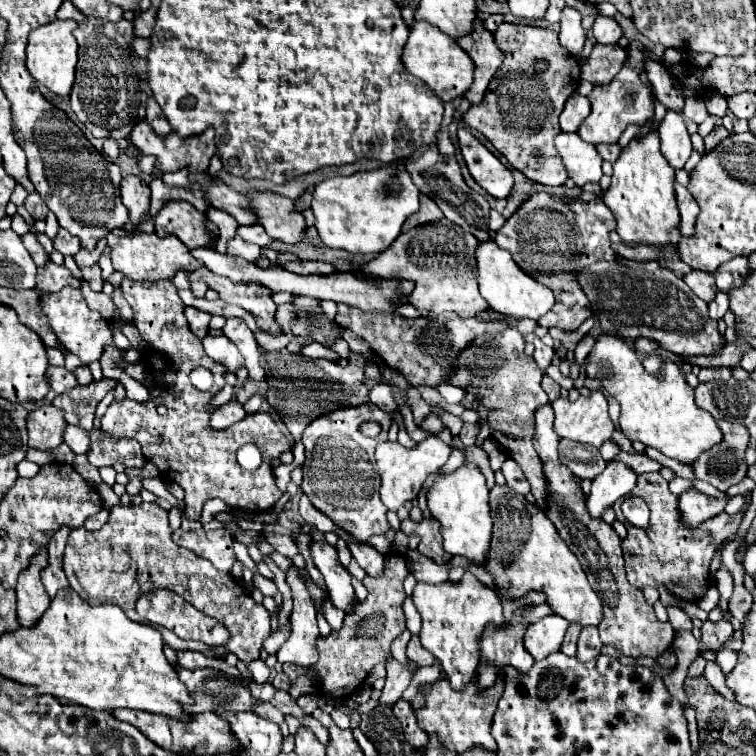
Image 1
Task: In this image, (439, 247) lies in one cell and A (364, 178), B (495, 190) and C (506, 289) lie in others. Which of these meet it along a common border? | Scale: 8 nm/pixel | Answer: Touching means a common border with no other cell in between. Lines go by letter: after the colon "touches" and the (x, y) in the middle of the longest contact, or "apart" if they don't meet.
A: touches (391, 243)
B: apart
C: touches (476, 278)

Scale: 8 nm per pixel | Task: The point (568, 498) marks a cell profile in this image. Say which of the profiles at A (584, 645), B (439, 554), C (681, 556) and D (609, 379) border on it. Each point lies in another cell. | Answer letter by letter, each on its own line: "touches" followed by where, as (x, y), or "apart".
A: touches (599, 635)
B: apart
C: touches (625, 569)
D: apart

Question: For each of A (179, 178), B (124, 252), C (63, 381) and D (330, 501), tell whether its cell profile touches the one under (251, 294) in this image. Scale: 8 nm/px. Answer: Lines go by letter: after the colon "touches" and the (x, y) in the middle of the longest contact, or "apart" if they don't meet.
A: apart
B: touches (194, 270)
C: apart
D: apart

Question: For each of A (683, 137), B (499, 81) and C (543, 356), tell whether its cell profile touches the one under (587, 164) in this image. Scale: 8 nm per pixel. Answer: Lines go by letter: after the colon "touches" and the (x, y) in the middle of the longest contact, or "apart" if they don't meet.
A: apart
B: touches (560, 154)
C: apart

